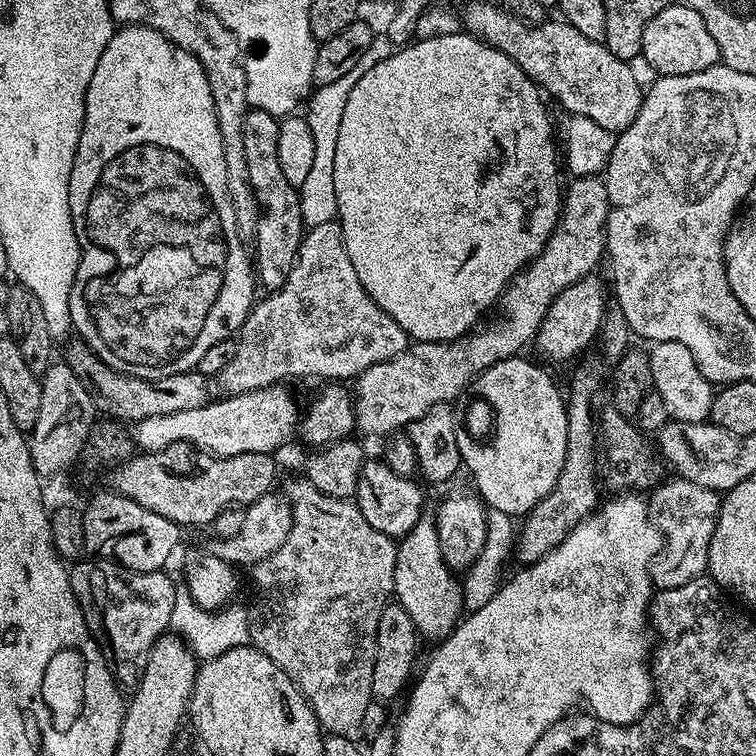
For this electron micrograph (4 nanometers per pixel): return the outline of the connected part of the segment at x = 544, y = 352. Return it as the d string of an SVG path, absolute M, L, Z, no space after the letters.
M596 274L583 276L552 299L550 310L546 310L546 318L542 318L542 326L534 341L534 349L541 356L541 361L553 360L560 364L563 360L572 360L591 340L593 343L599 337L606 303L604 284L598 277Z

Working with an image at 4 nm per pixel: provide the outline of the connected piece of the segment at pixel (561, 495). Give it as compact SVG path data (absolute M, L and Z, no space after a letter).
M588 360L576 373L572 376L572 389L566 392L566 407L568 410L568 429L566 430L566 462L562 462L562 474L558 474L558 482L554 482L554 490L550 490L550 494L546 494L546 498L542 498L542 502L538 502L523 517L522 523L518 528L518 539L514 544L514 556L521 560L521 565L536 566L547 557L548 552L544 549L544 540L542 540L542 520L546 520L548 524L548 516L568 516L568 526L558 526L556 532L550 538L550 551L554 550L567 535L583 519L591 515L601 503L600 490L601 485L598 483L598 416L593 410L592 399L596 396L596 391L600 388L600 371L604 368L604 364L600 360Z

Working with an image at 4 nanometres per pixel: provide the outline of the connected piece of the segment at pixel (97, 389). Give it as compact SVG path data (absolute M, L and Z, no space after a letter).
M72 338L68 342L62 356L63 363L68 364L76 377L88 387L95 411L105 417L119 422L139 422L146 418L158 418L162 414L178 414L178 410L194 410L209 403L209 381L198 371L170 374L161 380L143 380L106 366L106 362L102 362L102 358L98 358L98 354L90 350L90 346L83 340Z

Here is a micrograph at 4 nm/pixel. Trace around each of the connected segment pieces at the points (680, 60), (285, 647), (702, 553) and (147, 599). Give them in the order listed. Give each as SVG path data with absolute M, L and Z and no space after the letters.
M673 2L662 14L654 14L642 34L642 60L656 71L657 77L694 74L721 63L718 42L706 30L702 14L687 2Z
M307 478L292 480L286 489L286 495L292 507L292 525L290 534L286 534L286 540L274 554L270 554L262 562L251 565L252 588L256 591L257 600L247 605L248 635L251 647L258 649L266 658L276 663L288 677L295 682L301 694L308 699L309 706L314 710L321 729L325 733L334 736L360 736L362 716L366 712L366 706L374 700L372 694L372 679L374 678L374 662L376 661L376 635L378 634L378 618L382 618L382 610L393 599L394 570L396 560L397 541L391 536L382 534L382 530L374 530L366 518L362 518L362 510L352 500L339 500L330 494L322 494L318 486L314 486Z
M679 478L665 479L647 497L648 517L664 538L664 546L652 560L652 582L657 589L682 586L708 572L710 538L714 538L721 493Z
M103 558L81 559L78 567L81 568L80 580L79 576L73 579L72 589L88 623L88 629L92 631L92 639L107 653L106 659L116 677L117 685L125 689L128 687L128 690L135 689L146 670L146 662L154 642L169 631L177 585L172 584L171 578L166 574L167 571L132 572L128 568L121 568L119 564Z

